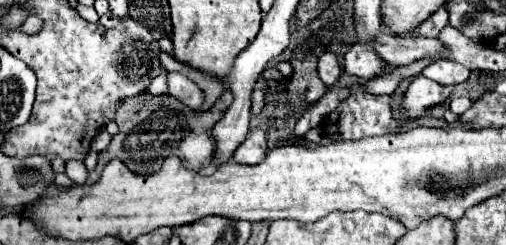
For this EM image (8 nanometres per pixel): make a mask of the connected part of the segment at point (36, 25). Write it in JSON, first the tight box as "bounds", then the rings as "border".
{"bounds":[22,16,42,34],"border":[[[28,16],[22,24],[22,32],[24,34],[38,34],[42,30],[42,18],[40,16]]]}

